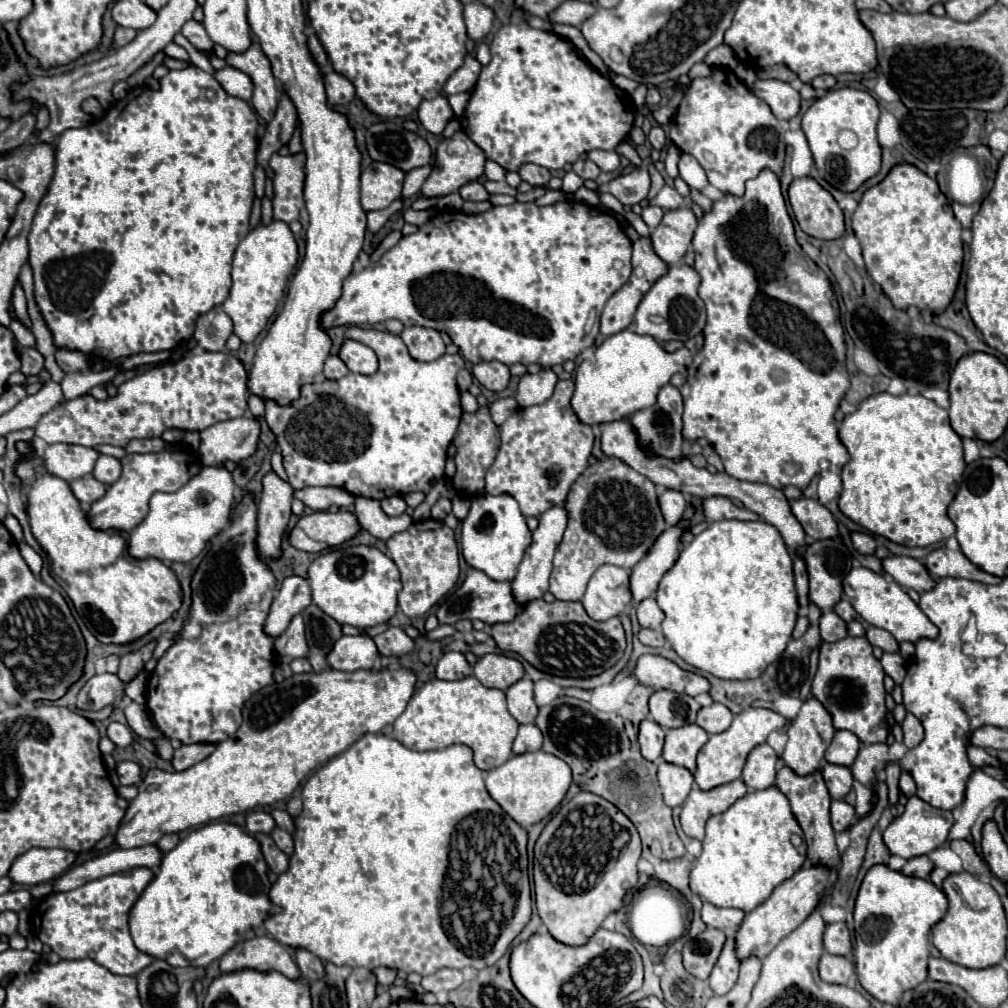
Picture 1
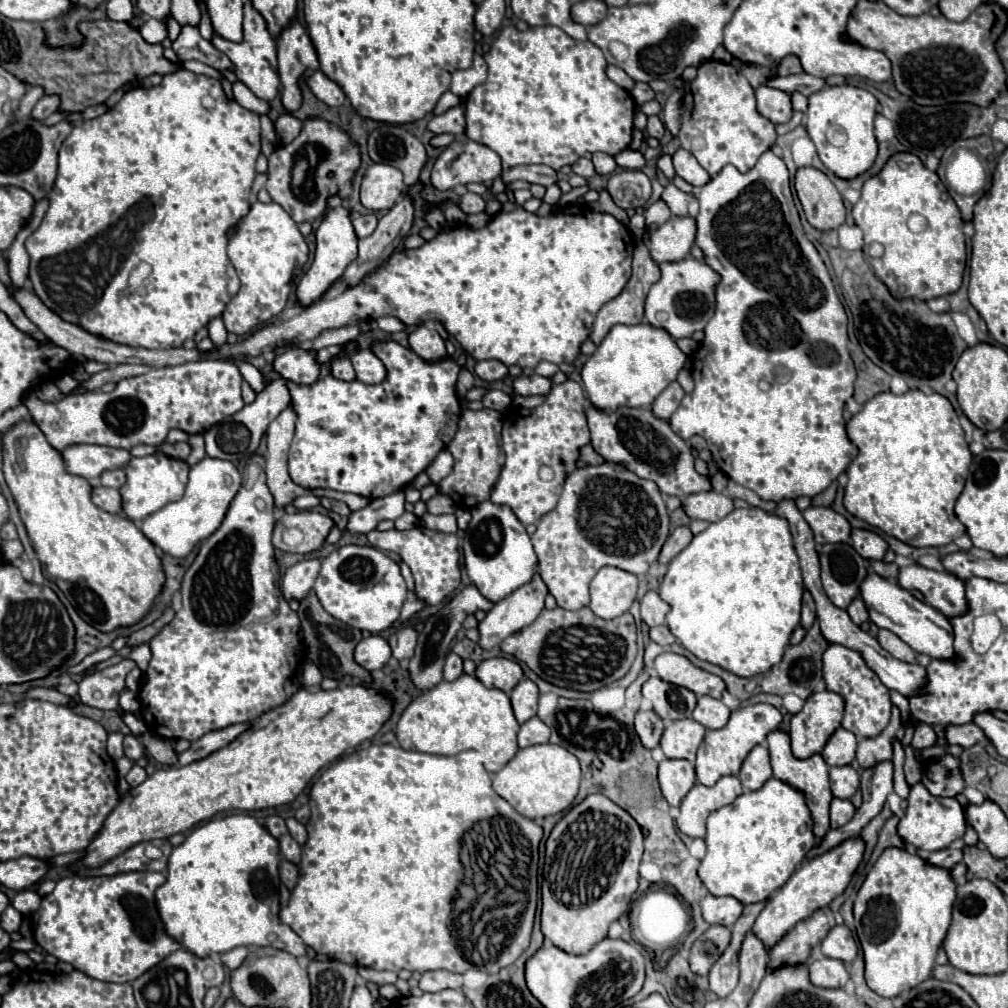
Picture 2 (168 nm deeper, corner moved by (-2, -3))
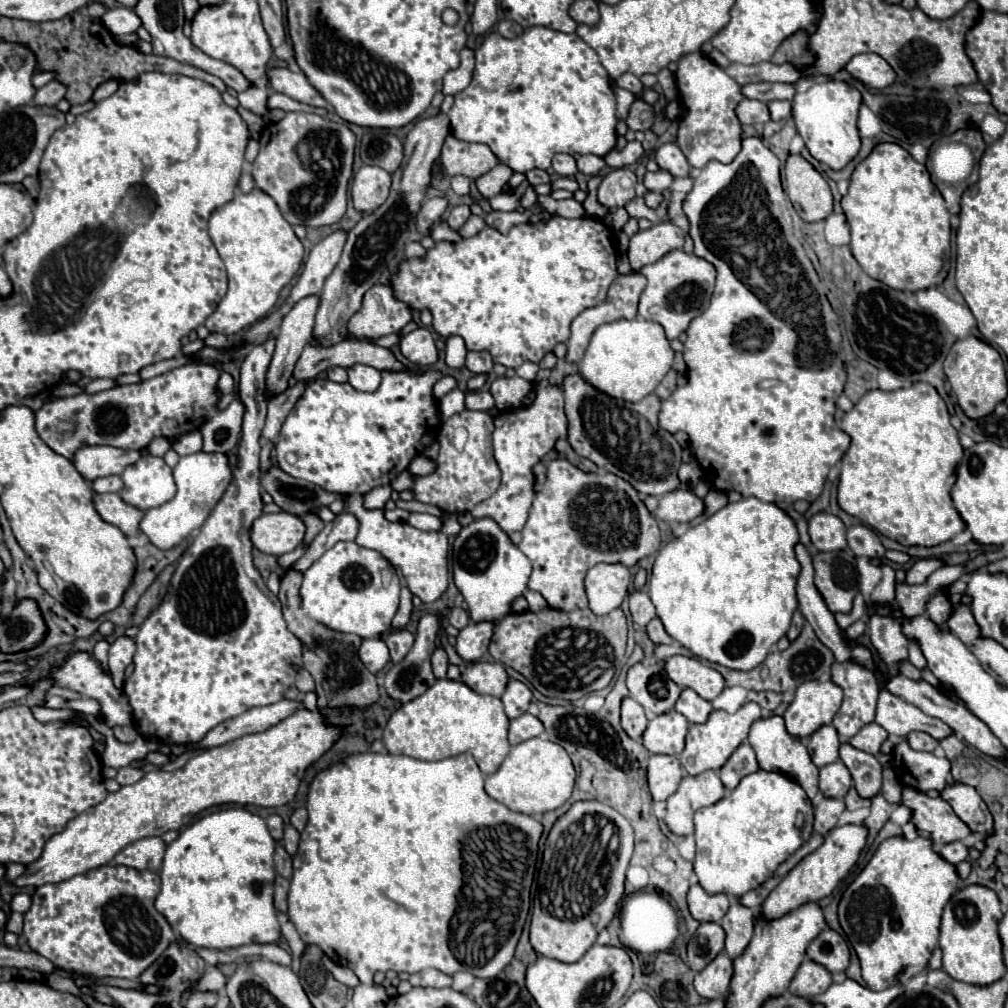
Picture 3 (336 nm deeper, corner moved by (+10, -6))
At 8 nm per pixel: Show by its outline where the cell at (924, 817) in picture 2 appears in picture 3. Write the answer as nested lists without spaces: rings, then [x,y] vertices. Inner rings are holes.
[[[903,789],[901,803],[911,809],[911,823],[919,833],[927,835],[935,845],[961,841],[971,833],[941,797],[933,799],[917,789]]]

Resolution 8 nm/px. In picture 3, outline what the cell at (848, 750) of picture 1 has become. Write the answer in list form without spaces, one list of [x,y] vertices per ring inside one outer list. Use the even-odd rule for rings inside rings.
[[[823,725],[807,739],[807,749],[817,767],[835,763],[839,759],[839,747],[841,747],[841,741],[833,725]]]

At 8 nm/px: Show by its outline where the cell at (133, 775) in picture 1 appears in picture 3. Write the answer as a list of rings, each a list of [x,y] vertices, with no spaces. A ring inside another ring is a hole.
[[[123,767],[123,769],[119,769],[119,773],[117,773],[115,779],[117,779],[119,785],[131,785],[131,783],[137,783],[141,777],[143,777],[143,771],[141,769]]]

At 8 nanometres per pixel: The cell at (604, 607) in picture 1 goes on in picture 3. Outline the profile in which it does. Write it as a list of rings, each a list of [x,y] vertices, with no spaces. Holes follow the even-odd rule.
[[[599,563],[591,567],[585,577],[589,609],[595,615],[607,615],[613,609],[617,609],[627,595],[629,581],[631,581],[629,569],[623,565]]]

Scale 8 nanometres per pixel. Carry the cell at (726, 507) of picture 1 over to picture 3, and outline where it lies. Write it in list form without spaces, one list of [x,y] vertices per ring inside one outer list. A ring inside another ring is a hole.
[[[675,489],[673,493],[665,493],[659,499],[655,517],[669,523],[689,523],[703,513],[705,513],[705,501],[701,497],[697,497],[693,491]]]

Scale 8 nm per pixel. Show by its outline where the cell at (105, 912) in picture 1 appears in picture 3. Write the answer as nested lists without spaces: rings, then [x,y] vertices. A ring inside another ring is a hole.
[[[103,865],[103,867],[97,867],[97,869],[91,869],[83,875],[75,875],[67,881],[61,881],[61,883],[47,883],[47,885],[41,885],[37,887],[35,895],[33,895],[33,903],[31,903],[31,909],[25,913],[25,927],[23,927],[23,935],[27,937],[27,945],[43,955],[45,959],[49,959],[55,967],[61,967],[65,971],[69,971],[71,975],[77,975],[77,977],[83,977],[85,981],[91,983],[91,977],[95,979],[105,979],[105,977],[117,977],[117,979],[137,979],[171,943],[177,943],[177,935],[173,933],[171,925],[165,921],[165,917],[161,913],[157,913],[157,909],[153,907],[153,901],[159,893],[159,887],[161,887],[161,881],[159,881],[159,875],[153,873],[153,871],[137,871],[137,869],[129,869],[129,867],[123,867],[123,865]]]

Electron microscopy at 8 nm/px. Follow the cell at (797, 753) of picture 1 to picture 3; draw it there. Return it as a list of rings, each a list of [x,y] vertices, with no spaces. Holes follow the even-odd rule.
[[[807,681],[801,685],[783,715],[789,735],[797,739],[811,737],[819,727],[833,721],[837,709],[841,707],[841,699],[841,687],[833,685],[831,681]]]

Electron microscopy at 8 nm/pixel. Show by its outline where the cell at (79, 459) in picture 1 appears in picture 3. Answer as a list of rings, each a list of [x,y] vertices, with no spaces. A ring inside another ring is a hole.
[[[85,445],[73,455],[73,465],[87,481],[107,475],[121,475],[123,469],[141,457],[139,451],[127,451],[107,445]]]

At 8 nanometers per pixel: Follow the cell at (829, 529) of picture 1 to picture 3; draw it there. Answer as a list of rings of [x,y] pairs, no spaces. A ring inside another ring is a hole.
[[[815,513],[807,521],[807,531],[811,537],[811,545],[819,551],[839,551],[847,547],[845,541],[845,525],[839,517],[831,513]]]

